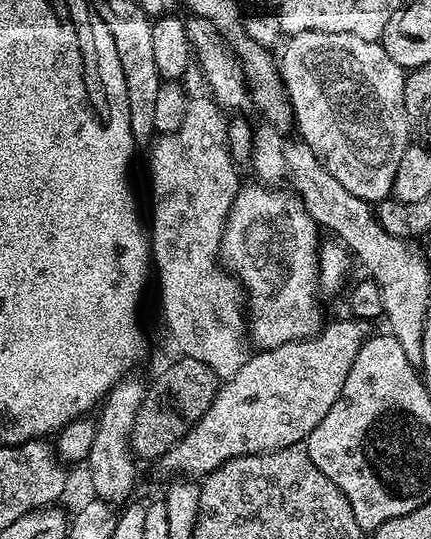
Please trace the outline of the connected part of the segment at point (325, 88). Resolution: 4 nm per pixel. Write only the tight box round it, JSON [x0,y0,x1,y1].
[280,31,412,203]

